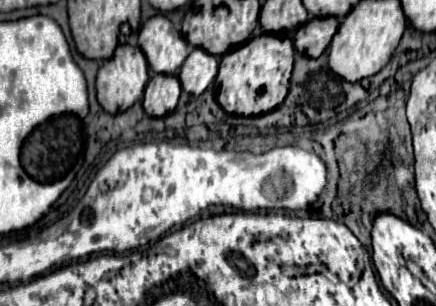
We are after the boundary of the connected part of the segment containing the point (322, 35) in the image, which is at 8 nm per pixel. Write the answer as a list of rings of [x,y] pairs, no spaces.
[[[324,17],[324,19],[310,19],[304,23],[294,37],[294,47],[306,55],[306,57],[320,57],[326,47],[330,45],[334,33],[338,31],[338,19],[336,17]]]

